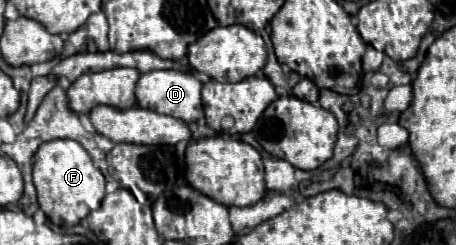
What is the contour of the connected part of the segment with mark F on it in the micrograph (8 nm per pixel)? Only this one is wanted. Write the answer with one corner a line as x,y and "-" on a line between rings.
54,139
40,145
34,157
32,179
38,193
40,209
46,213
52,225
58,227
74,227
78,225
90,211
98,209
104,199
104,175
98,167
94,167
86,149
72,139

